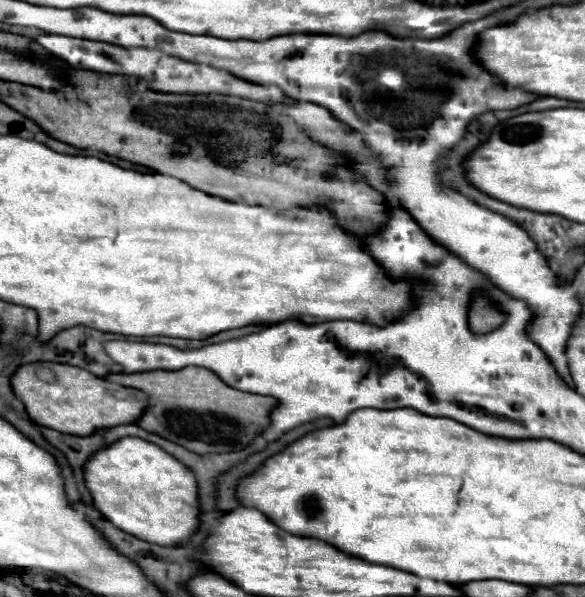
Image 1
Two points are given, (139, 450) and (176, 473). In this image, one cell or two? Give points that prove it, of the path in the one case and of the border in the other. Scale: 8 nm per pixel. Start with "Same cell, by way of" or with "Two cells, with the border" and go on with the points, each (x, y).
Same cell, by way of (157, 456)

